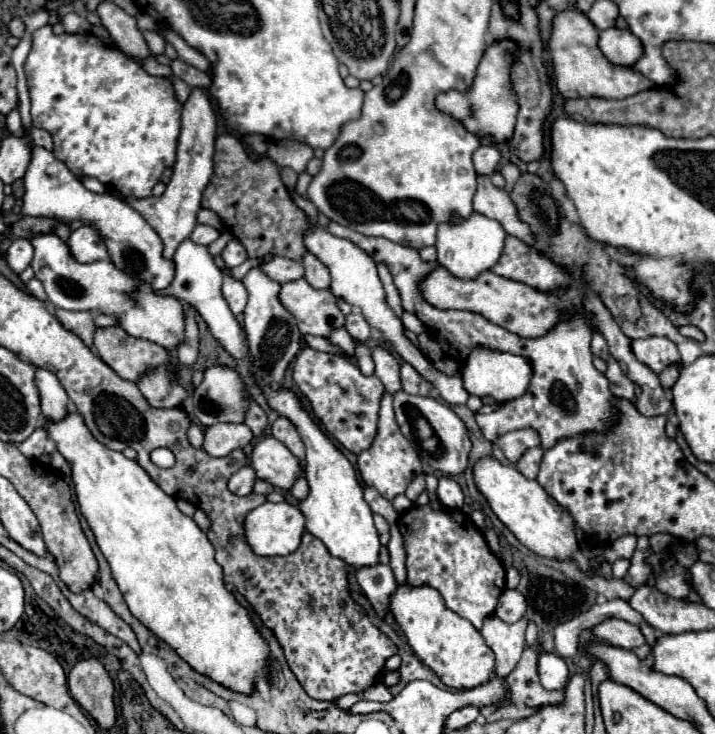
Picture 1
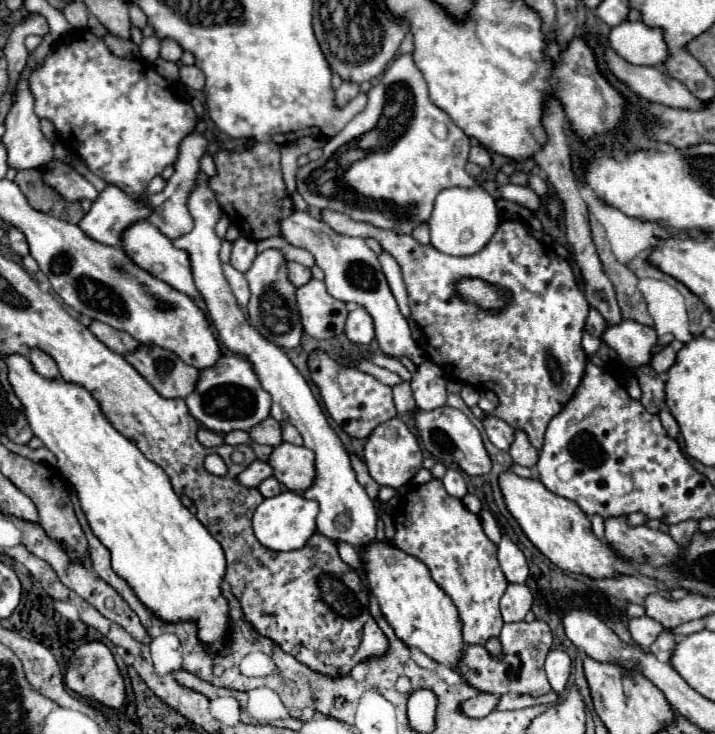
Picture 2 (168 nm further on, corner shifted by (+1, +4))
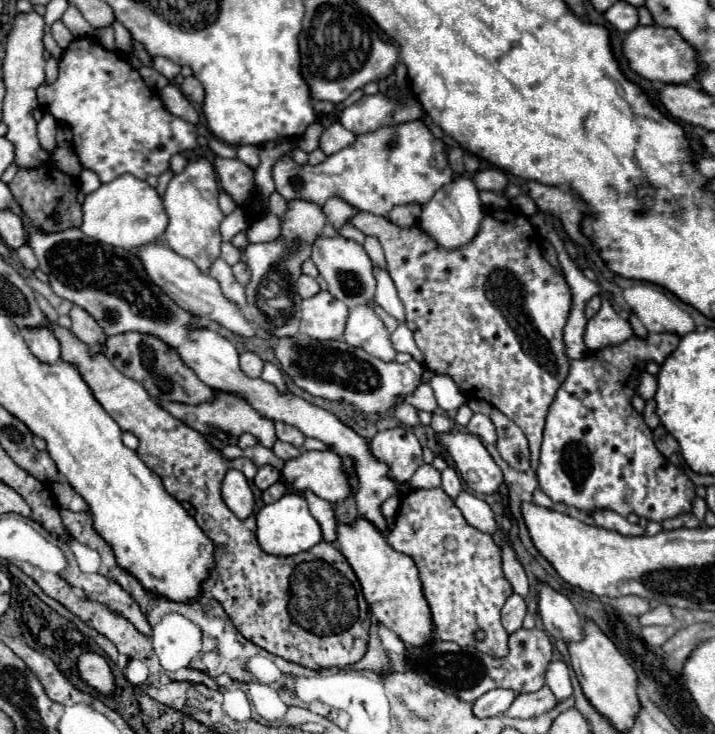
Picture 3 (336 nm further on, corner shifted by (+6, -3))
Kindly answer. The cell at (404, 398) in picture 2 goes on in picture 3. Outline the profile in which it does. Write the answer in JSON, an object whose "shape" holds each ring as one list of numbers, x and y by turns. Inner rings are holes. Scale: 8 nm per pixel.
{"shape":[[407,402,397,404,395,410,393,410,393,414,395,414,395,418,401,420,405,426,417,426,417,424,419,424,419,418,417,418,415,408,413,408,411,404,407,404]]}

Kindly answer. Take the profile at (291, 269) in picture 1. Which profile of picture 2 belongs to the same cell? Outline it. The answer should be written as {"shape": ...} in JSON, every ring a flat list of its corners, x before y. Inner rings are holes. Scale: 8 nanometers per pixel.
{"shape":[[288,263,288,277,296,287,300,287,312,279,312,273,308,267,304,267,300,263]]}

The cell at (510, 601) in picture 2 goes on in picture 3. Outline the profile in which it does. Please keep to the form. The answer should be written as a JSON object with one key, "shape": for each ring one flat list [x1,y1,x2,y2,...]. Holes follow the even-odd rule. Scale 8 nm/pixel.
{"shape":[[511,594,501,610,501,622,505,626,505,630,511,634,515,630,521,628,523,624,523,618,527,614,527,606,525,606,525,600,519,596,519,594]]}

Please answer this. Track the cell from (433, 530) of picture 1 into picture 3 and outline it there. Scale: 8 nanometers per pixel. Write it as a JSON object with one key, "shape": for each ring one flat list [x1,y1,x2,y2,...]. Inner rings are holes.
{"shape":[[441,488,411,490,401,498,401,504,387,542,393,550,411,556,417,564,433,614,435,636,459,646,479,648,497,658,505,656,509,634,501,624,499,612,513,594,513,588,501,572,499,546,489,534,467,524,455,502],[479,630,485,632,483,640,475,638]]}

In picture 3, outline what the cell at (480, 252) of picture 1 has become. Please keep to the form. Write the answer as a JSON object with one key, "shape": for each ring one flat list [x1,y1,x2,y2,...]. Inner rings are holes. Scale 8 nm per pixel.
{"shape":[[457,176,449,186,443,186,439,192,435,192,435,196,423,206,419,226,445,250,457,250,469,244,477,236,483,218,485,218,485,208,483,202,479,200,477,186,473,184,471,178]]}

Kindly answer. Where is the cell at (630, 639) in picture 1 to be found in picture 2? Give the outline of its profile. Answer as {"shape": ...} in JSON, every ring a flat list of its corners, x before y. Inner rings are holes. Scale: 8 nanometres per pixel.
{"shape":[[652,617,630,619,630,625,628,627,630,627,630,633,632,633,632,639,638,645,642,645,644,649,648,649,656,641,656,637,664,631,664,627,658,621,654,621]]}

